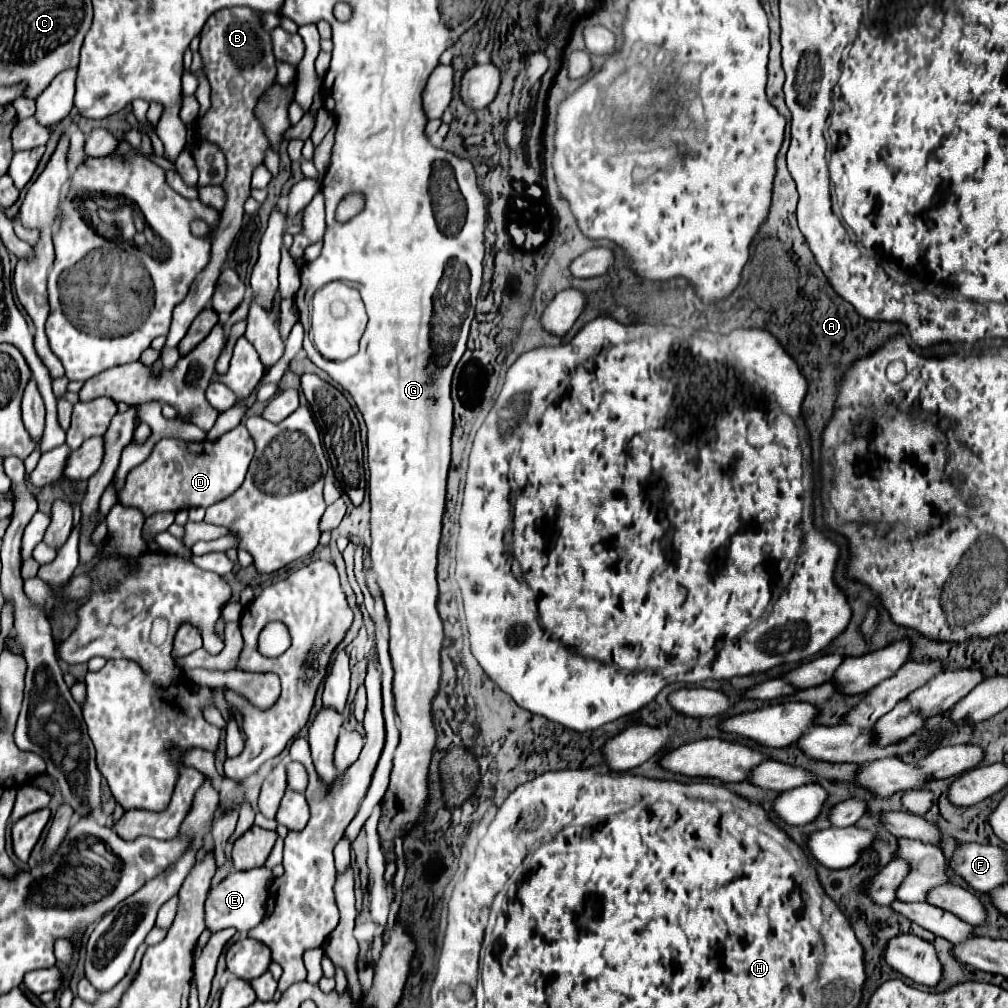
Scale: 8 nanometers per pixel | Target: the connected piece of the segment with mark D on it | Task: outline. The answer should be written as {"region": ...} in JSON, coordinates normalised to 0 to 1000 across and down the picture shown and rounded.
{"region":[[[235,422],[215,438],[188,439],[172,434],[162,434],[154,439],[150,451],[132,463],[124,475],[116,495],[124,503],[136,503],[144,513],[158,507],[180,507],[189,503],[207,503],[227,493],[243,475],[253,441],[243,422]]]}

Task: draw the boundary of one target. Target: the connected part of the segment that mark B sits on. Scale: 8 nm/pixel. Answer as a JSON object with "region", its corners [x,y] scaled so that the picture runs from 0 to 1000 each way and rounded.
{"region":[[[229,7],[217,9],[207,17],[207,21],[199,29],[199,45],[197,53],[201,59],[201,70],[209,84],[209,106],[203,114],[195,116],[193,120],[193,138],[213,142],[225,160],[225,174],[219,182],[223,189],[223,205],[217,211],[217,221],[213,225],[205,223],[201,218],[194,217],[189,221],[189,231],[195,235],[209,237],[209,257],[207,263],[193,275],[188,293],[176,303],[172,309],[170,328],[166,332],[166,344],[176,344],[178,338],[184,334],[191,316],[201,309],[211,293],[213,281],[225,257],[225,247],[229,245],[233,233],[239,227],[241,217],[241,201],[247,195],[249,172],[251,168],[261,162],[263,148],[267,146],[267,138],[261,132],[259,122],[255,120],[251,108],[259,92],[273,82],[273,55],[269,49],[269,35],[261,31],[259,17],[255,11],[247,7]]]}

